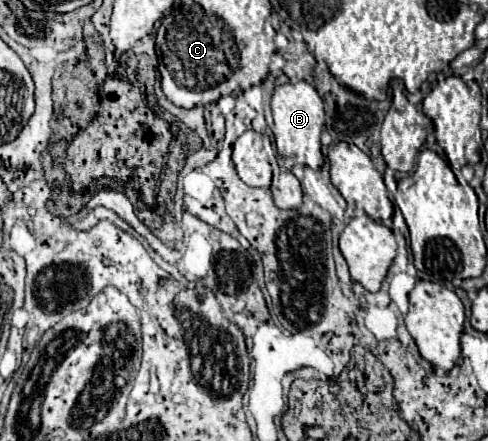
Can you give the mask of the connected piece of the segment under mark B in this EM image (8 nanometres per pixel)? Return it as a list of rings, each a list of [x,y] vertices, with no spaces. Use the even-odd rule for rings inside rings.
[[[286,83],[276,87],[272,97],[272,115],[274,115],[274,141],[282,157],[290,157],[296,165],[306,165],[310,169],[320,169],[324,163],[320,151],[320,133],[324,125],[324,105],[316,89],[306,83]]]

